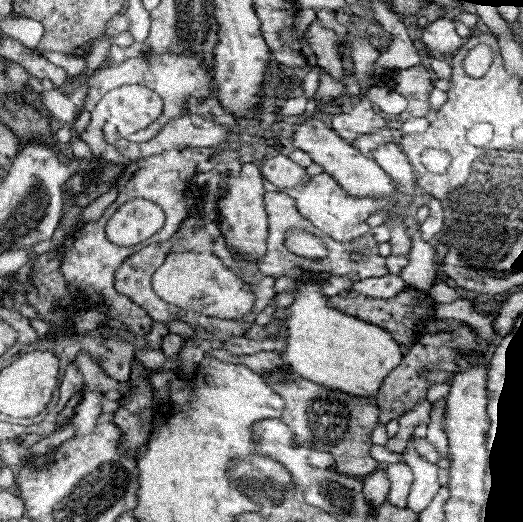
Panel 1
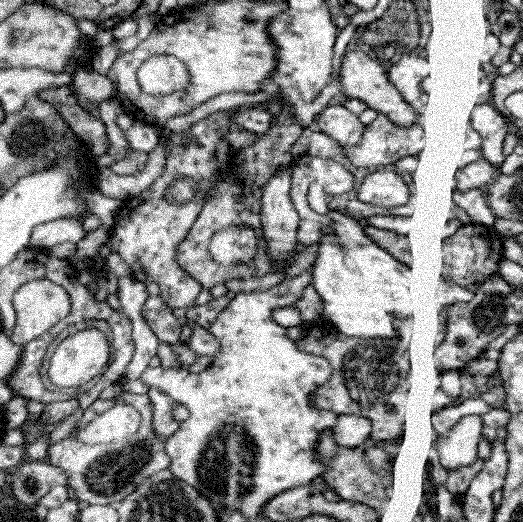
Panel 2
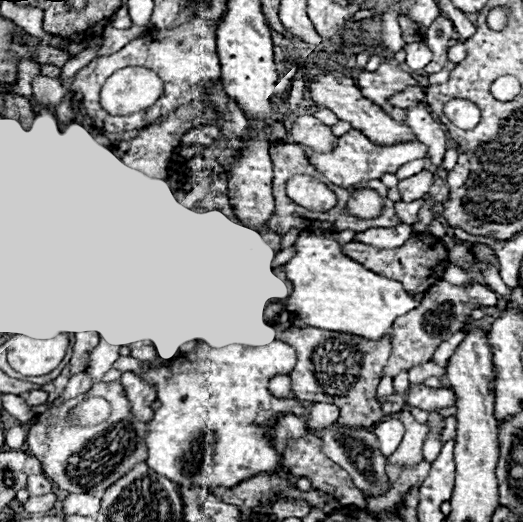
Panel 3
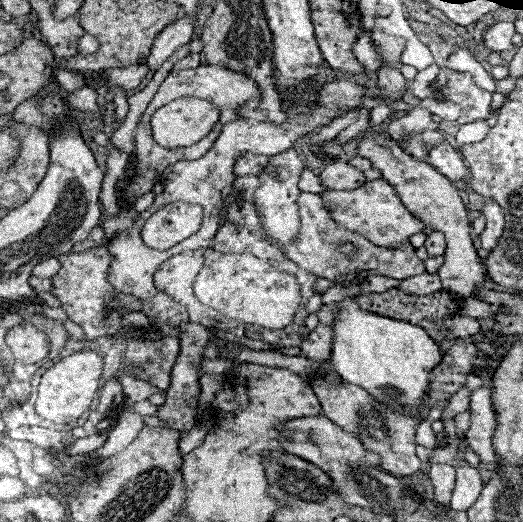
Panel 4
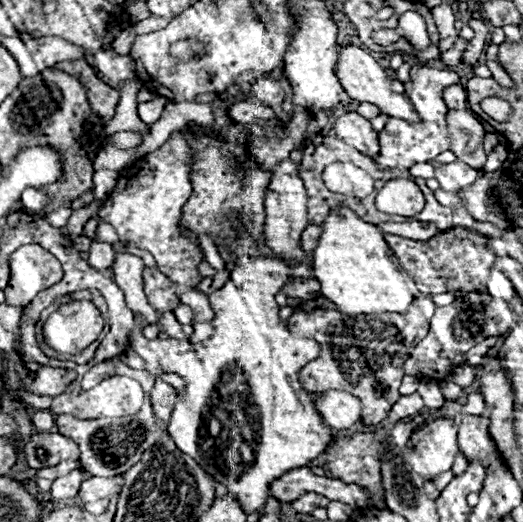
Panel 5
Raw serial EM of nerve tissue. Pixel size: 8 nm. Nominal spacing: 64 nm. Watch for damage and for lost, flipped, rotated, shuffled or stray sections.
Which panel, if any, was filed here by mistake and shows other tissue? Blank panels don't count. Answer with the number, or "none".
none

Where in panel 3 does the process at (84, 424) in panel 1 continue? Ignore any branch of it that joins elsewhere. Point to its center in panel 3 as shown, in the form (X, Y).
(101, 359)

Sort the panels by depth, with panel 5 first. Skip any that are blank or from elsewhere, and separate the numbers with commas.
5, 2, 3, 1, 4

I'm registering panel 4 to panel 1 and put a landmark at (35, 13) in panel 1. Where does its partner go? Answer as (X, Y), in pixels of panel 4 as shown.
(90, 24)

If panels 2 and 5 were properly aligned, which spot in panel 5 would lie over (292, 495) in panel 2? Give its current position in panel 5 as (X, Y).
(288, 473)

